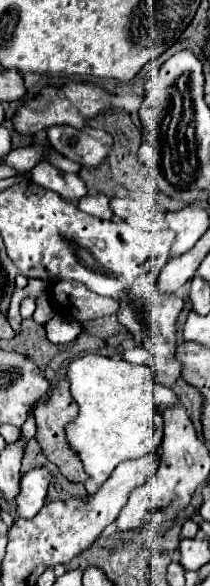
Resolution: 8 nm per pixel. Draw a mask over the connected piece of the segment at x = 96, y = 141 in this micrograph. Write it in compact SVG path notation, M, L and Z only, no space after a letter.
M56 125L50 127L46 133L50 145L56 151L80 163L82 167L98 167L108 157L114 145L114 137L104 129L74 129L66 125Z

